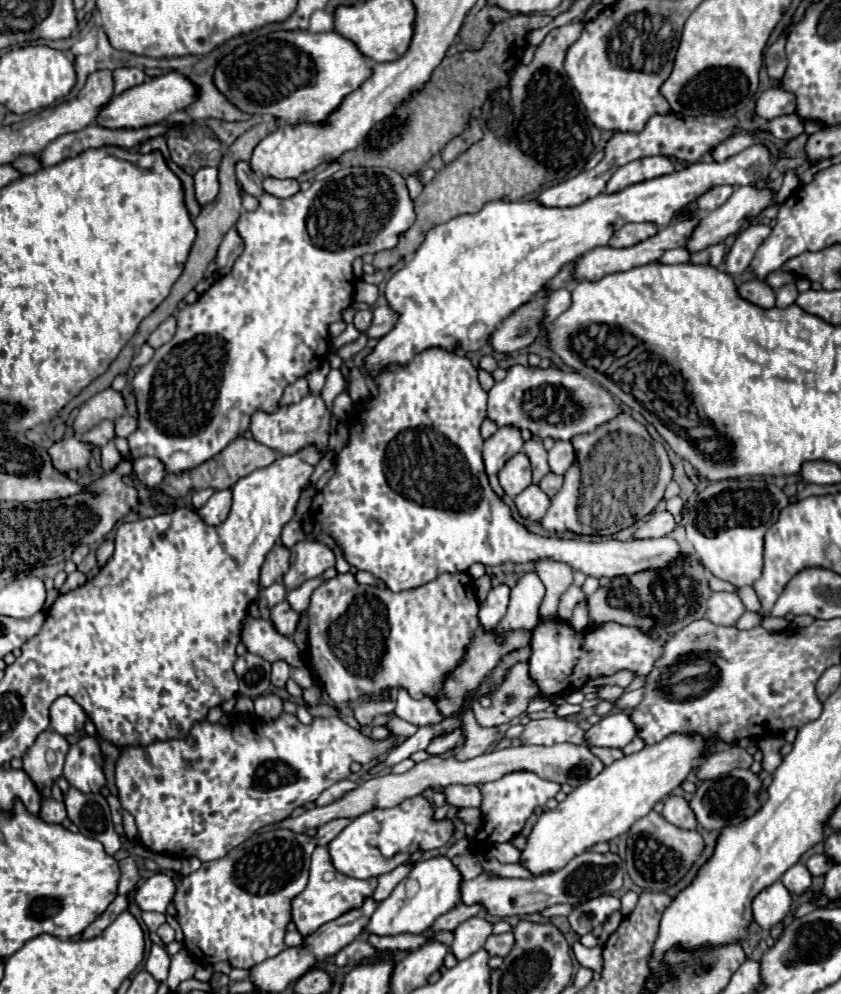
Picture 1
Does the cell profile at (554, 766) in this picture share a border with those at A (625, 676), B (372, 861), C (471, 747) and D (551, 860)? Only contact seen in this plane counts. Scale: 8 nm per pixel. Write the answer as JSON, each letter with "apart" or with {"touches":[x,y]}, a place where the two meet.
{"A":"apart","B":{"touches":[386,807]},"C":{"touches":[471,758]},"D":{"touches":[589,779]}}

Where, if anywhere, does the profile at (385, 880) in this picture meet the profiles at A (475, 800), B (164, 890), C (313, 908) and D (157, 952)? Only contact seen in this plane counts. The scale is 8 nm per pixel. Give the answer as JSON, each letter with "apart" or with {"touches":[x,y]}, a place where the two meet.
{"A":"apart","B":"apart","C":{"touches":[375,888]},"D":"apart"}

